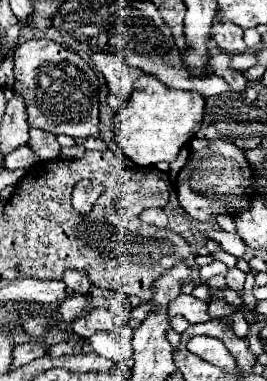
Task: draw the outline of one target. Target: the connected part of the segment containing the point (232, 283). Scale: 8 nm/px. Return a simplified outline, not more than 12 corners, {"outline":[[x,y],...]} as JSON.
{"outline":[[230,268],[226,282],[232,290],[242,292],[246,274]]}

